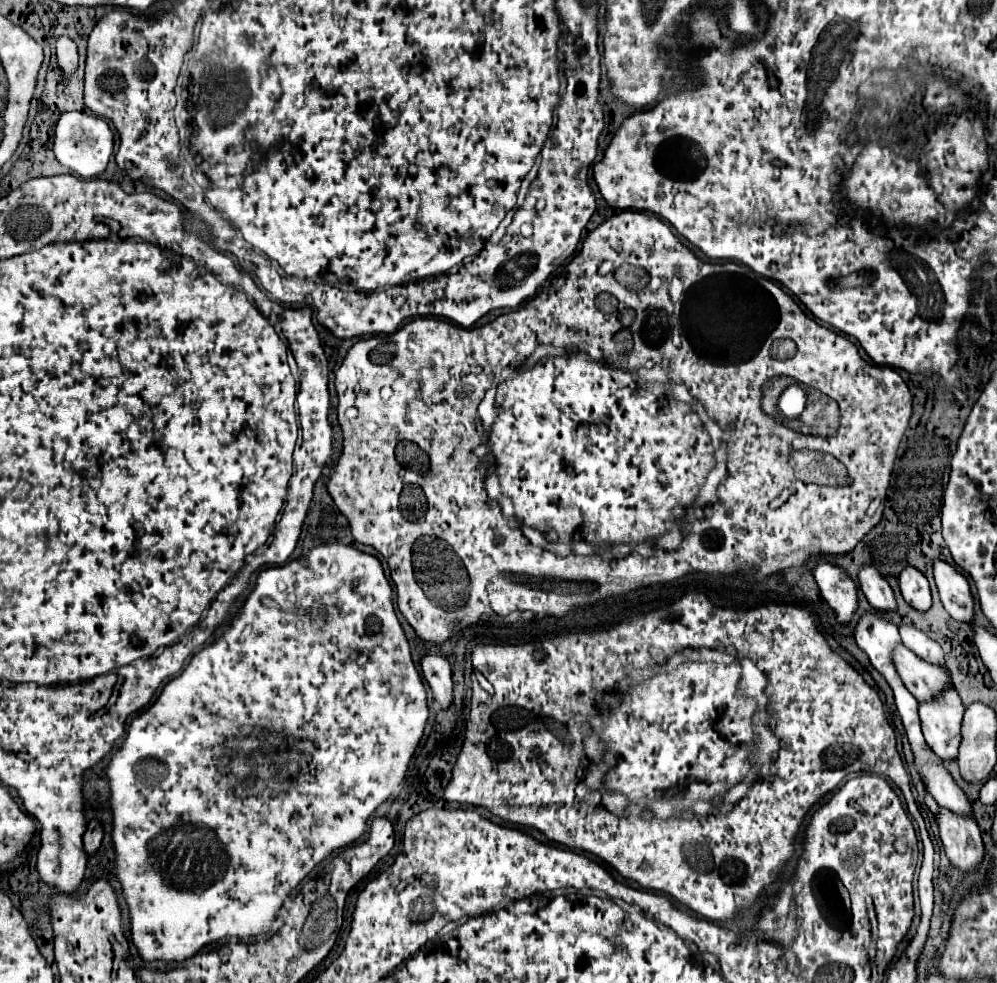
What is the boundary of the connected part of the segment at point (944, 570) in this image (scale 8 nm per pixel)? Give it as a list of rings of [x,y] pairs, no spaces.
[[[943,560],[933,562],[933,574],[935,574],[935,584],[939,588],[939,596],[945,610],[959,622],[971,622],[973,596],[971,596],[967,578],[957,568],[953,568]]]

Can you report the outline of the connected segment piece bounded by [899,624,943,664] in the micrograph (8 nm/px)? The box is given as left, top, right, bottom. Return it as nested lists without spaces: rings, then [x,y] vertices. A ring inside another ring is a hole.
[[[901,624],[899,626],[899,634],[901,634],[901,640],[903,644],[919,654],[921,658],[925,658],[927,662],[933,662],[933,664],[941,664],[943,662],[943,652],[941,652],[941,646],[935,646],[935,642],[923,634],[921,630],[915,630],[915,626],[911,624]]]

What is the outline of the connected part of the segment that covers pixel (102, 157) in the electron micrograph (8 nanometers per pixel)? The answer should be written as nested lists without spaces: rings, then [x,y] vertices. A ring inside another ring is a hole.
[[[65,112],[61,114],[57,126],[55,126],[55,144],[53,144],[55,158],[73,170],[81,178],[95,178],[99,176],[109,162],[109,156],[113,154],[113,132],[109,124],[89,112]]]

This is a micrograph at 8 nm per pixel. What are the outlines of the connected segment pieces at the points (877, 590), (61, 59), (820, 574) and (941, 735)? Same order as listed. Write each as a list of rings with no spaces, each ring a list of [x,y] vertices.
[[[863,566],[859,570],[859,586],[875,610],[889,612],[895,608],[893,590],[875,566]]]
[[[67,36],[57,40],[57,62],[65,76],[77,68],[77,46]]]
[[[819,560],[819,564],[813,568],[813,576],[819,584],[821,596],[835,610],[837,620],[849,622],[853,612],[857,610],[857,588],[849,574],[843,568]]]
[[[953,684],[943,686],[943,690],[929,702],[919,704],[923,736],[929,748],[943,760],[951,760],[957,754],[963,712],[965,706]]]

